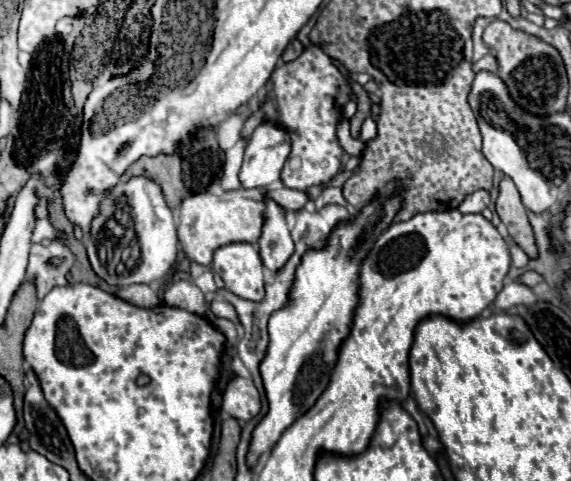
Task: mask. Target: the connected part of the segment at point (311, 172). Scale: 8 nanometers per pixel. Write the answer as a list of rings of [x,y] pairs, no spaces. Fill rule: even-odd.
[[[310,45],[296,61],[274,69],[270,81],[266,83],[266,103],[244,123],[242,137],[248,139],[250,133],[266,119],[276,121],[292,133],[292,151],[282,169],[284,187],[304,191],[326,183],[342,169],[344,149],[338,145],[336,125],[342,117],[342,107],[350,97],[350,83],[332,65],[332,59],[320,47]],[[266,107],[272,111],[266,113]]]

